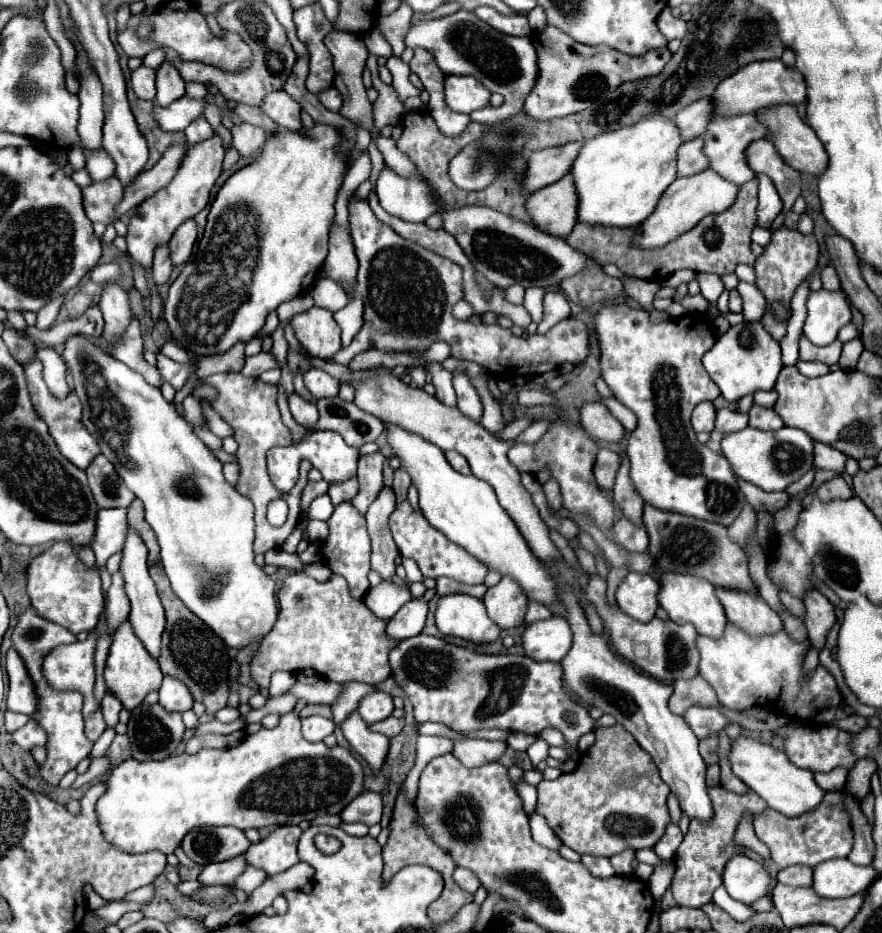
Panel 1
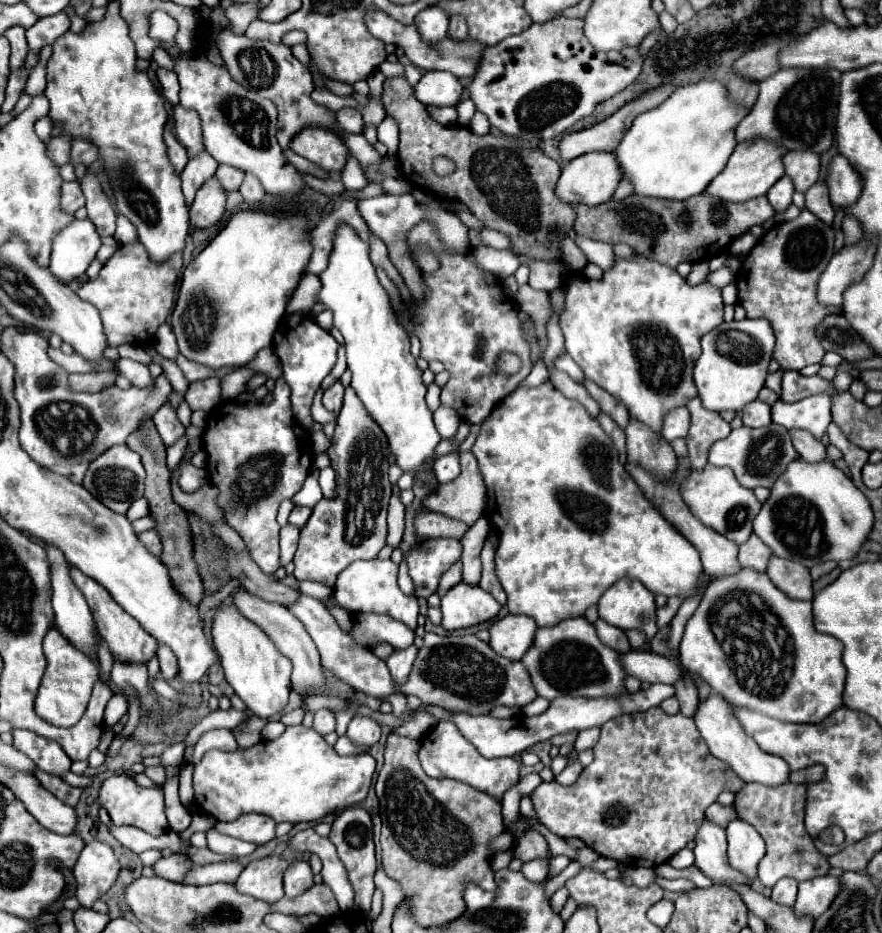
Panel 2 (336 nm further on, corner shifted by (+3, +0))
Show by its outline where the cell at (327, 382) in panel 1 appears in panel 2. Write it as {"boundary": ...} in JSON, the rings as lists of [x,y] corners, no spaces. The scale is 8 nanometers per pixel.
{"boundary":[[[336,381],[330,389],[324,391],[324,397],[322,397],[322,403],[328,411],[332,413],[338,413],[340,407],[342,407],[342,383]]]}

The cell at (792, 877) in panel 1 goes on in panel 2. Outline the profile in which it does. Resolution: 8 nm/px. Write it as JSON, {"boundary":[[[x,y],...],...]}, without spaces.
{"boundary":[[[784,877],[782,881],[778,881],[774,887],[772,887],[772,899],[782,903],[782,905],[794,905],[796,901],[796,891],[798,891],[798,883],[790,877]]]}

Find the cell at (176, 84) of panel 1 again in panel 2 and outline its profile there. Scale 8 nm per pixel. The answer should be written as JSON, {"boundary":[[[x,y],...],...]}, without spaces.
{"boundary":[[[180,103],[174,105],[174,129],[178,141],[188,149],[188,157],[194,157],[194,153],[204,149],[200,121],[194,109],[186,109]]]}

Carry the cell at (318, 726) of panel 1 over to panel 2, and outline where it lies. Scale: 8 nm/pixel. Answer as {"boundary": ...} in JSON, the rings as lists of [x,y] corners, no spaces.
{"boundary":[[[320,709],[314,713],[314,731],[318,731],[320,735],[328,735],[334,731],[334,713],[330,709]]]}

